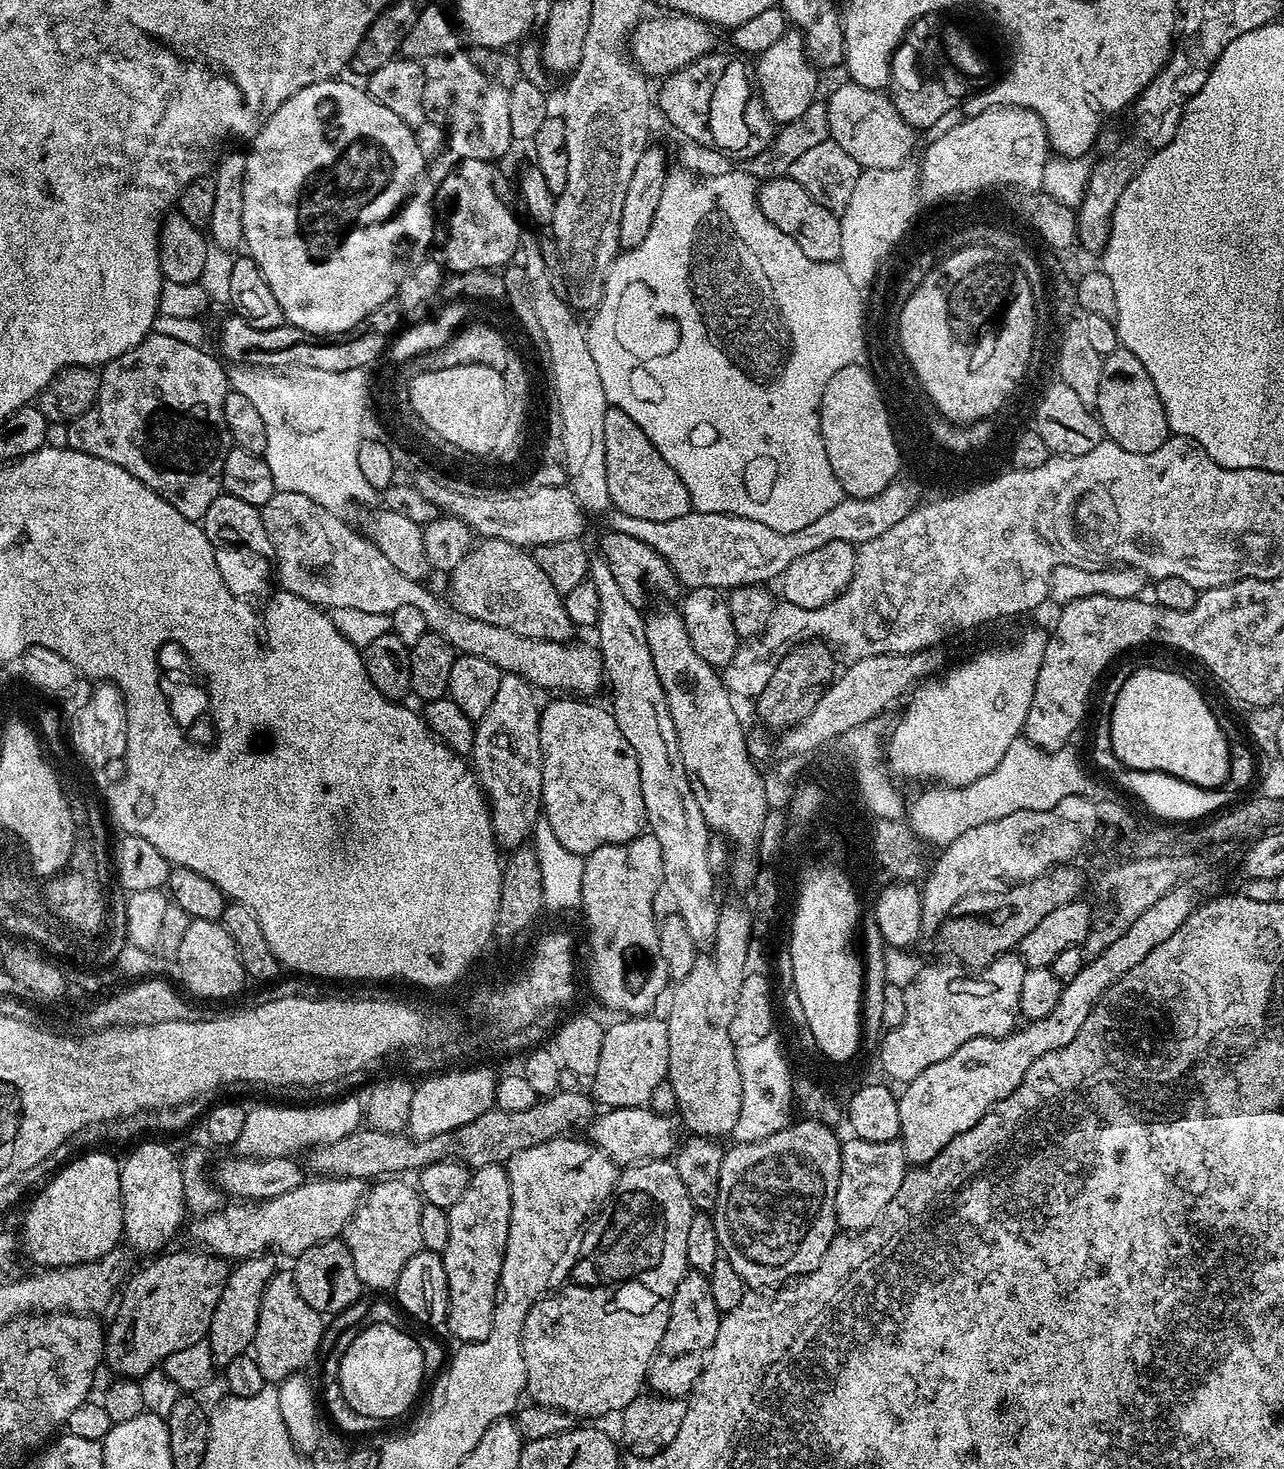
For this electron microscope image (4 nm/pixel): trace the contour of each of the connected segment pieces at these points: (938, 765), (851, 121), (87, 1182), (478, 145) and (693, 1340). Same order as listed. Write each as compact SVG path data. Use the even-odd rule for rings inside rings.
M1030 628L1012 645L978 652L969 661L962 661L958 668L949 667L943 674L917 684L910 696L912 701L888 740L889 745L892 744L891 771L908 780L928 780L924 782L939 782L953 788L990 774L990 770L1002 762L1002 754L1010 750L1010 742L1023 733L1030 702L1034 702L1034 682L1038 682L1038 670L1042 670L1047 641L1045 629Z
M843 82L826 97L829 137L860 164L861 169L888 170L901 168L913 158L917 129L911 128L898 114L895 99L883 91Z
M88 1152L73 1164L64 1164L40 1188L45 1187L25 1210L20 1236L18 1232L19 1247L24 1247L36 1266L65 1268L100 1260L125 1239L120 1168L121 1161L110 1153Z
M464 48L461 52L423 61L424 109L428 119L442 126L453 157L500 162L514 147L510 132L510 92L520 76L520 66L508 54L494 48Z
M687 1271L676 1284L674 1298L670 1302L670 1318L662 1334L662 1342L648 1370L647 1387L660 1397L687 1397L700 1377L708 1352L718 1338L721 1313L714 1306L714 1294L703 1272Z

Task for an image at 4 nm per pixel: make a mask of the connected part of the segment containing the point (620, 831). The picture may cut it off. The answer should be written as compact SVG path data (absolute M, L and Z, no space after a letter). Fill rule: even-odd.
M584 698L564 699L568 700L545 703L540 710L540 745L544 755L542 816L550 822L550 828L566 850L585 857L598 850L598 846L630 842L641 835L648 823L647 812L639 781L638 758L626 738L622 738L622 730L618 730L611 711Z

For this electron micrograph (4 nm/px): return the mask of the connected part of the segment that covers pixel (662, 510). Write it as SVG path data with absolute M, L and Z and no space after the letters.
M609 407L606 414L606 486L611 507L634 518L650 518L650 522L670 522L670 518L679 518L693 511L690 494L686 486L682 486L682 478L678 478L678 474L670 470L666 458L658 454L658 450L636 425L634 418L613 407Z

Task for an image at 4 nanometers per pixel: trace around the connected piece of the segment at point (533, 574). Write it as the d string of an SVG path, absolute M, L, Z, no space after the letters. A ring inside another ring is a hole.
M491 538L479 541L458 562L458 566L450 573L452 579L452 596L450 603L460 613L470 618L476 618L478 622L490 622L490 626L498 626L502 630L510 630L514 634L522 634L527 640L549 640L559 644L573 639L574 626L566 614L563 595L554 590L550 578L542 566L536 564L536 557L531 551L514 546L510 542L502 542Z

